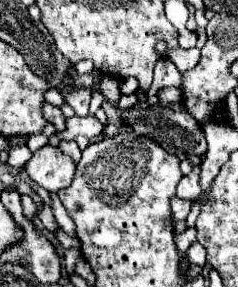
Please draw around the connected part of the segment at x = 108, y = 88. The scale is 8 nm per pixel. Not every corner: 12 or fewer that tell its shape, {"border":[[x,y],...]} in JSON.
{"border":[[103,76],[101,92],[109,102],[117,102],[119,80]]}

